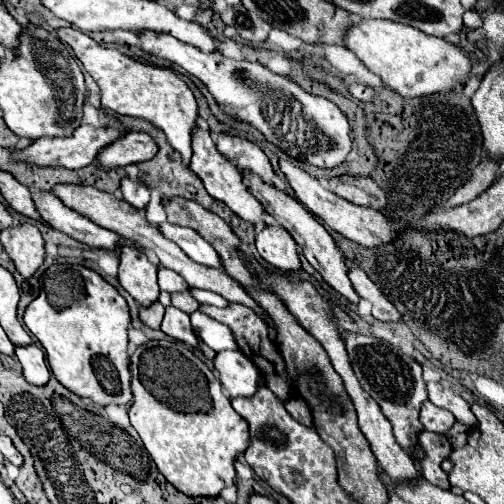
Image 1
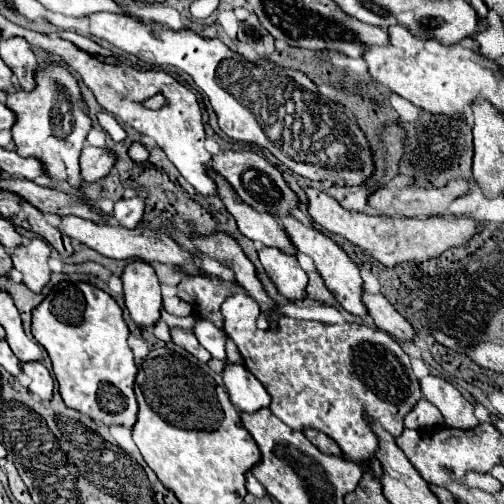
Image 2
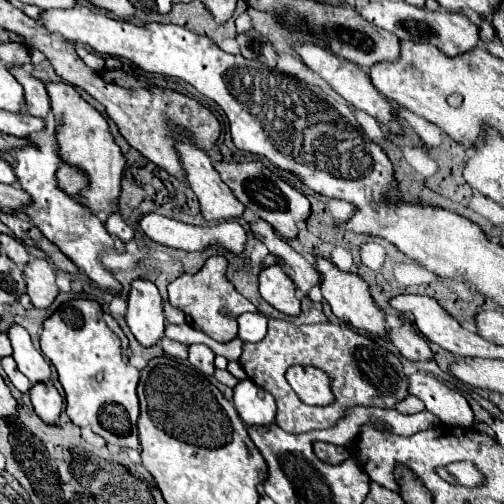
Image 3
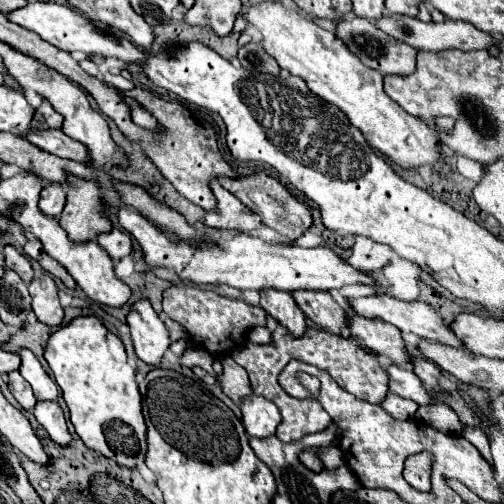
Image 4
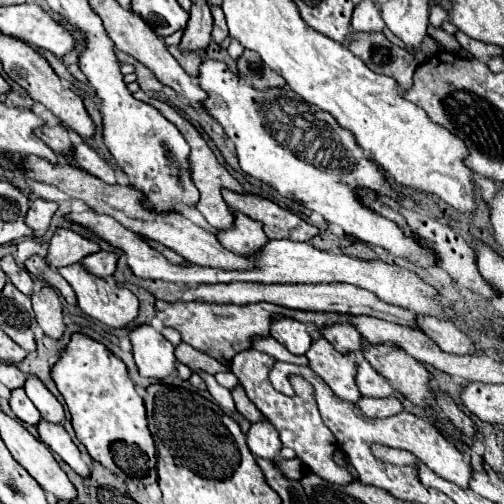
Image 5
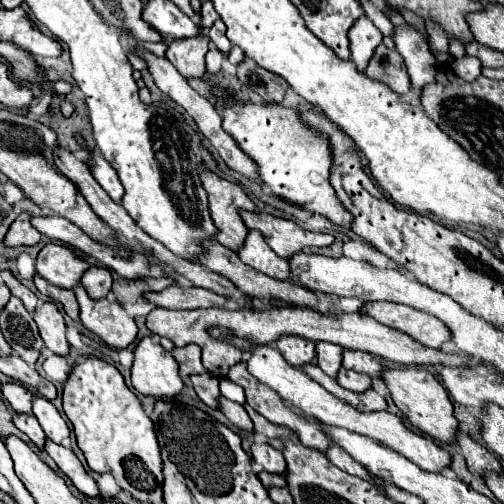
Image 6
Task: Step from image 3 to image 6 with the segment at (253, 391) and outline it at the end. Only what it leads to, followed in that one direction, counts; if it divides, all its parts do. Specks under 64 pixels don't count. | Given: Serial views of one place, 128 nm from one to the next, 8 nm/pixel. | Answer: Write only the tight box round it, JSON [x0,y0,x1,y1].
[252,444,286,476]

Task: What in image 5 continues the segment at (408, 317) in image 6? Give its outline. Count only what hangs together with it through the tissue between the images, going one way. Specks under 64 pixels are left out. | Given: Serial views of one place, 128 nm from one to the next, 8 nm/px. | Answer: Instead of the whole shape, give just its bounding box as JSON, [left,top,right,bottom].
[416,316,476,354]

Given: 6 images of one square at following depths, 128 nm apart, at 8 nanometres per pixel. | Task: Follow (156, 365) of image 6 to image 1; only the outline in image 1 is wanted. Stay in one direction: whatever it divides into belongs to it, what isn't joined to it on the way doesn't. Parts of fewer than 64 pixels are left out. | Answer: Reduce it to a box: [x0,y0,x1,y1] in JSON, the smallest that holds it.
[118,246,160,308]

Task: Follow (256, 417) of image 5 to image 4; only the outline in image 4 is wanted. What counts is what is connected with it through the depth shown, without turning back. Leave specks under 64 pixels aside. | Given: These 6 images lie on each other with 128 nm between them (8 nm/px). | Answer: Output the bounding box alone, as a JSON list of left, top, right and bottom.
[218,356,252,404]

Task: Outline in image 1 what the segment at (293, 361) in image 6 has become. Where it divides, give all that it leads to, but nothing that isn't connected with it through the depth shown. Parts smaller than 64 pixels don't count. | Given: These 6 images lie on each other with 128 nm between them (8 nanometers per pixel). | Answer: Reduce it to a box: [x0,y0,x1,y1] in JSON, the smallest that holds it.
[256,224,300,272]

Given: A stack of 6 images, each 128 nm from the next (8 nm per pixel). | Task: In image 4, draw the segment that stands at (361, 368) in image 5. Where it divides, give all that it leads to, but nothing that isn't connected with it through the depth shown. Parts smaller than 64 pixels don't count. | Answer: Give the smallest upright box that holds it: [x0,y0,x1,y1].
[384,366,430,404]

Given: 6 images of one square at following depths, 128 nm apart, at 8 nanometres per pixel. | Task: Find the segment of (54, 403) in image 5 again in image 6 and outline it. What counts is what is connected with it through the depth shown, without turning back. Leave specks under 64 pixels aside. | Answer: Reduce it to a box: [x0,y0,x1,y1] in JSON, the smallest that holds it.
[32,398,68,444]

